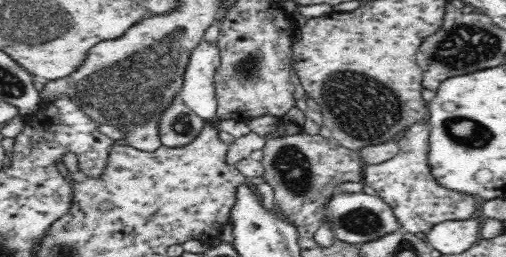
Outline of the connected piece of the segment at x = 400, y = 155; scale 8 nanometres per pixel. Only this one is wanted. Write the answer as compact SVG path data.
M427 120L410 125L398 136L396 142L399 151L395 157L377 165L364 164L362 173L363 183L373 188L377 192L377 196L391 207L393 214L399 221L401 231L425 236L435 225L443 221L470 219L469 217L474 217L478 213L480 204L475 198L471 195L460 195L455 191L444 189L432 177L427 164L427 153L429 153L429 124Z

